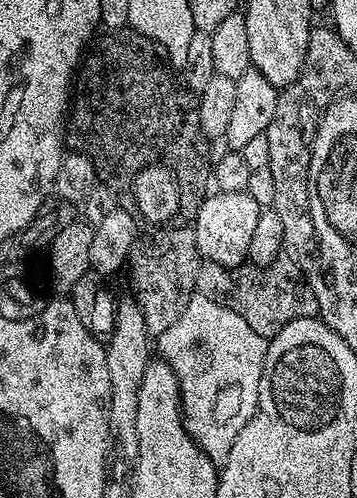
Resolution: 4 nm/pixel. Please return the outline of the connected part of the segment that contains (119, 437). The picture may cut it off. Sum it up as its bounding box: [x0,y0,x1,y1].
[106,298,153,461]

